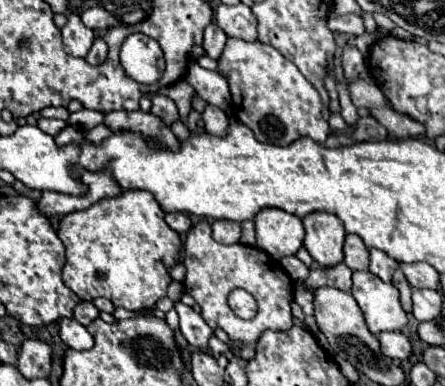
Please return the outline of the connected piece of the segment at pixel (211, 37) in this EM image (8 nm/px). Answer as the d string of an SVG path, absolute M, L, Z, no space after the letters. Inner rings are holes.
M215 23L207 25L205 29L205 39L203 39L203 49L211 59L219 59L219 55L223 53L227 35L223 35L223 31L219 31L219 27L215 27Z

